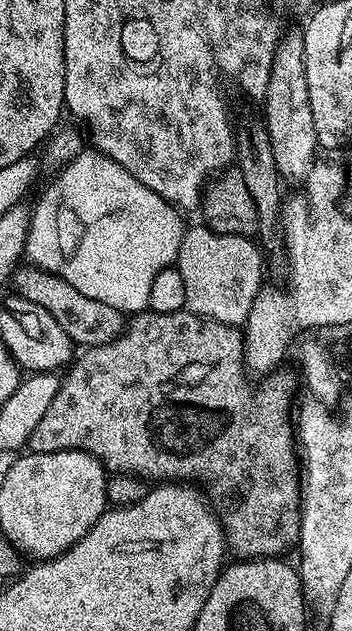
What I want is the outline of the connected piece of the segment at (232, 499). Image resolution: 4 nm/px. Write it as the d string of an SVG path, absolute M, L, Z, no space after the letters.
M178 310L172 314L152 314L140 312L126 323L123 333L109 344L89 346L83 354L74 359L73 365L62 375L57 396L53 396L53 404L41 416L41 424L33 428L30 445L35 448L53 450L83 450L92 454L102 464L104 470L111 474L137 474L148 480L158 480L163 484L200 484L207 485L205 489L209 505L216 518L223 526L223 540L228 551L235 553L239 560L248 558L274 558L286 555L286 550L294 551L299 541L299 479L301 477L301 459L297 453L297 439L293 429L293 402L291 393L295 390L295 382L287 374L272 372L262 379L263 382L254 390L247 383L248 371L243 364L244 335L236 327L226 326L217 320L202 318L188 312Z

